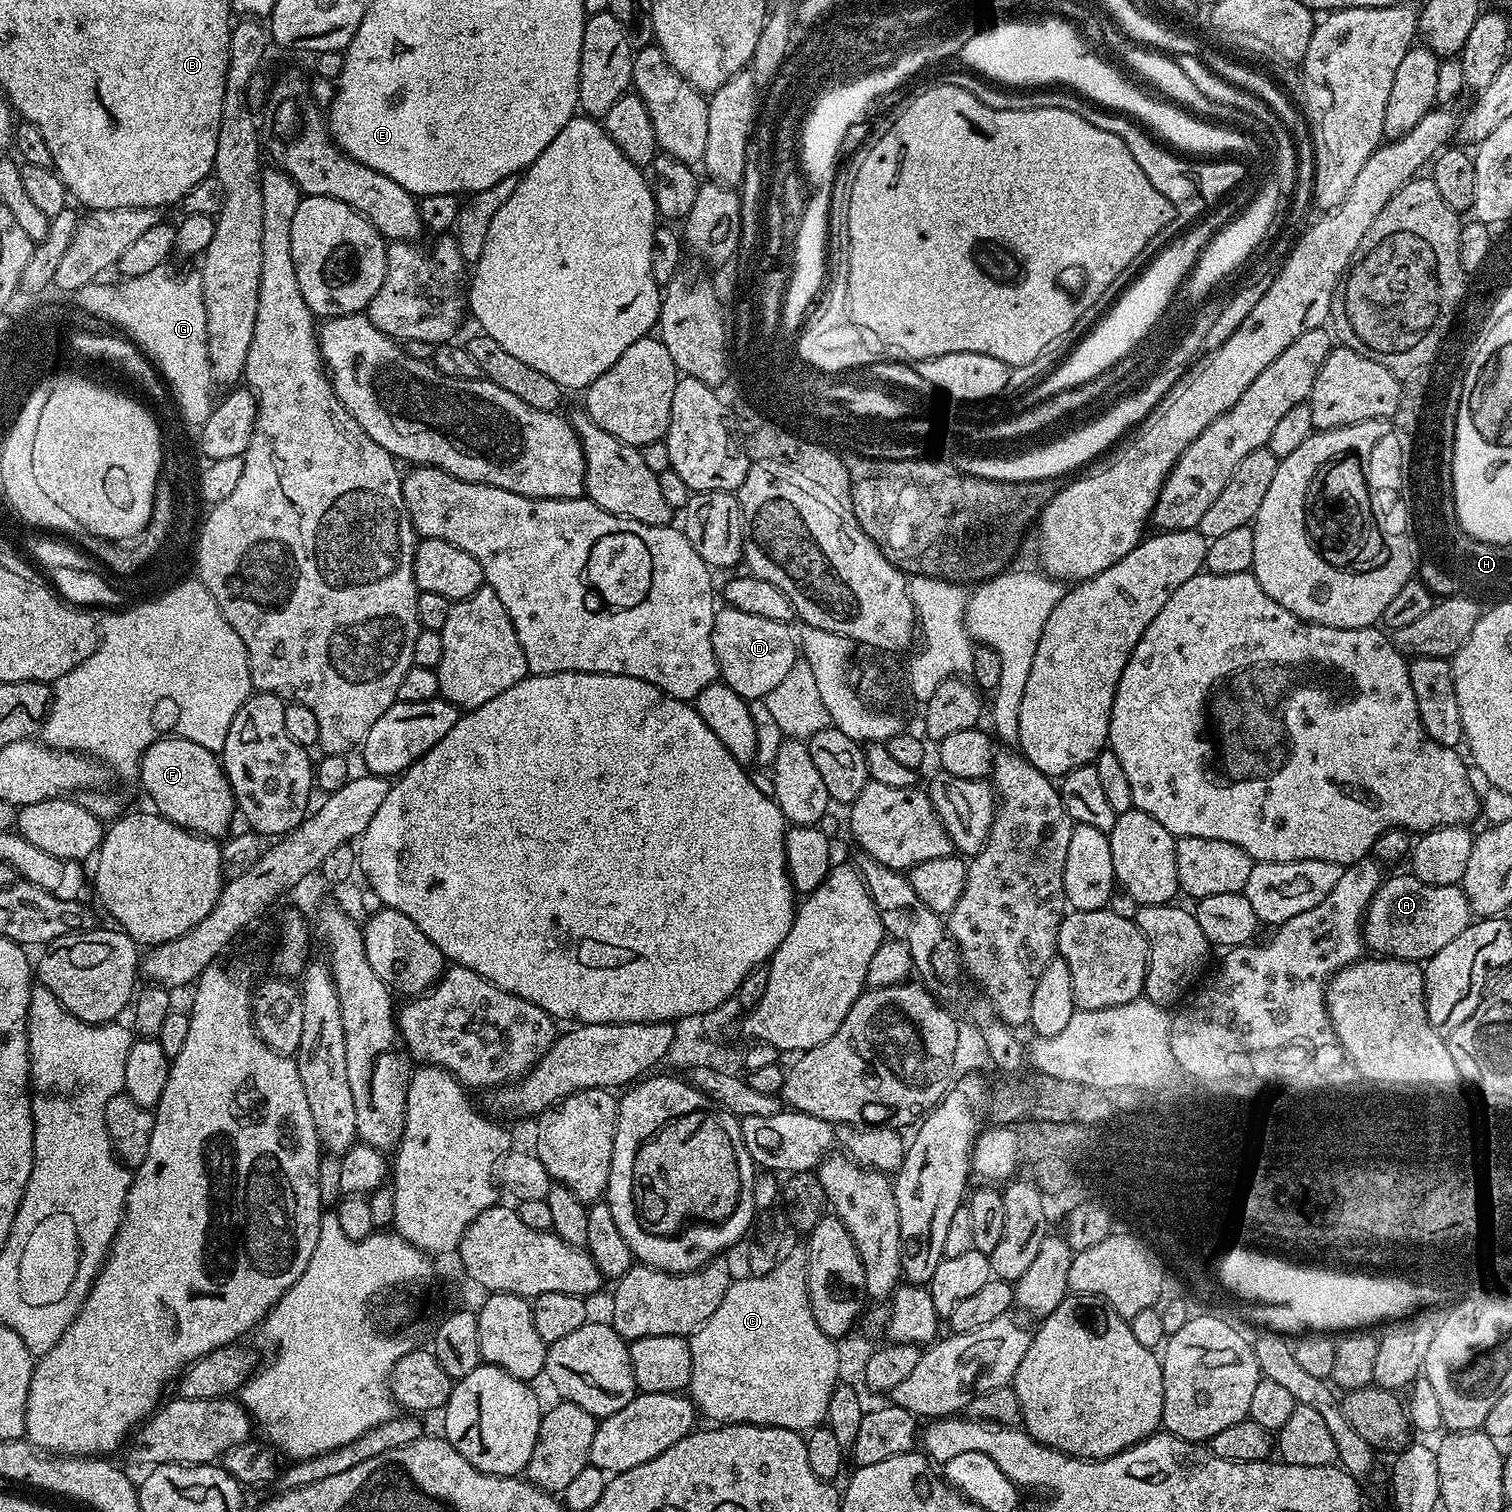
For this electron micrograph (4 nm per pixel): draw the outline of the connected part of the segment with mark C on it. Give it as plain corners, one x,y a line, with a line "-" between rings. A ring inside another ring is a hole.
803,1247
792,1248
788,1256
781,1255
770,1274
762,1277
745,1275
745,1280
733,1279
726,1290
726,1298
722,1298
722,1306
706,1318
706,1322
698,1331
692,1333
688,1340
692,1355
692,1383
690,1385
690,1399
696,1405
701,1417
709,1416
709,1421
717,1425
726,1424
761,1424
763,1428
785,1428
791,1432
807,1433
809,1430
823,1425
828,1419
830,1398
835,1391
840,1376
840,1352
836,1349
837,1341
820,1329
812,1313
810,1298
808,1297
808,1254

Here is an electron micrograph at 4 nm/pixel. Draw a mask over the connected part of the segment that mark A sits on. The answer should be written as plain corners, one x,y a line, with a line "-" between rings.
1392,876
1381,883
1364,912
1364,943
1373,953
1394,960
1427,962
1442,946
1454,942
1474,919
1470,902
1460,884
1434,886
1416,876

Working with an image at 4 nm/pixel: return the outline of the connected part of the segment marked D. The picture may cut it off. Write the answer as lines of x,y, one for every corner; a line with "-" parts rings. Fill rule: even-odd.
721,607
714,618
714,630
712,631
719,679
746,701
765,699
774,690
774,686
785,678
798,659
798,640
788,627
787,623
779,620
758,618
758,614
746,614
746,610

